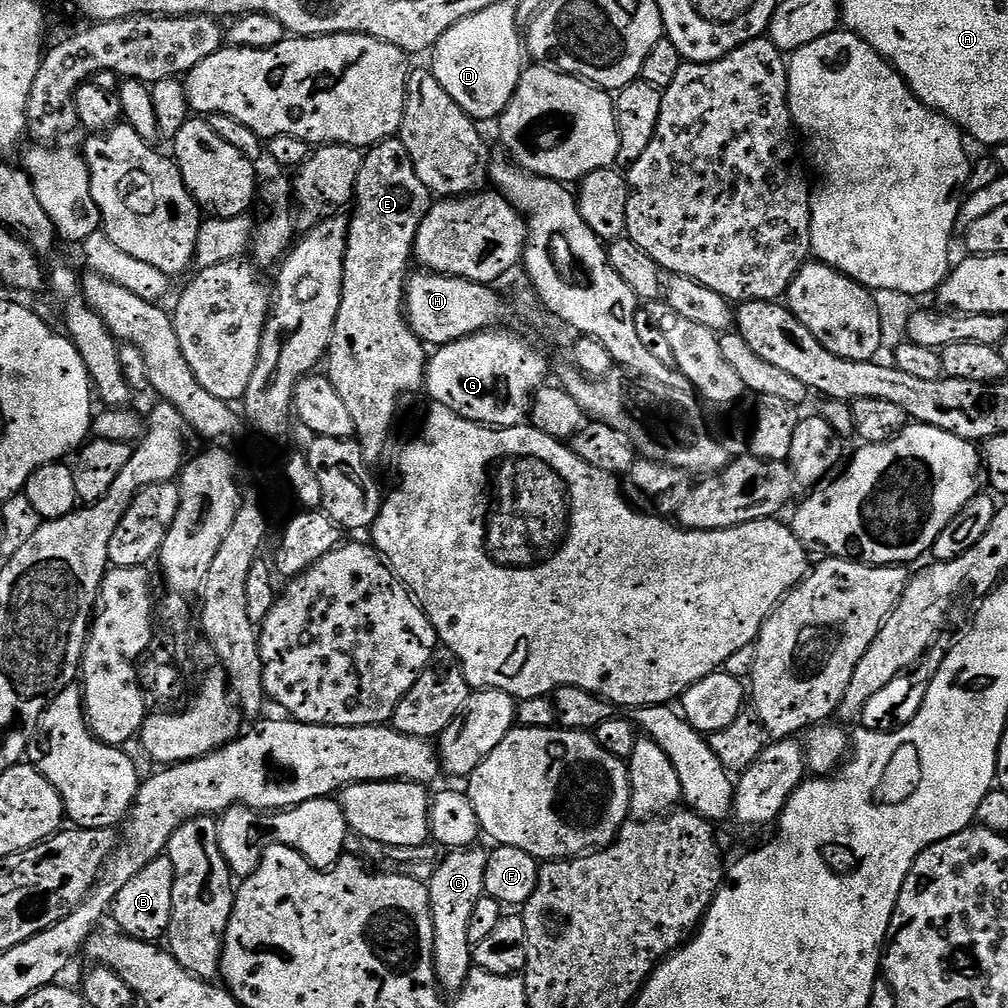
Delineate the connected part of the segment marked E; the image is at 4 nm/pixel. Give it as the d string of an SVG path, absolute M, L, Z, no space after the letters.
M399 138L384 140L381 144L373 144L371 148L364 152L364 161L362 162L362 170L358 174L358 182L356 183L356 191L354 193L354 205L356 204L356 213L351 213L348 221L348 246L346 248L346 266L344 267L344 277L342 278L342 302L338 306L338 318L334 322L334 334L330 338L330 346L328 347L328 355L326 357L326 375L328 381L334 386L334 390L338 390L338 394L342 397L342 402L346 406L350 418L354 418L354 426L356 427L355 439L358 441L364 458L369 462L375 462L384 452L384 447L388 444L388 435L392 432L392 423L396 420L396 407L400 404L400 395L403 392L416 392L425 387L426 369L430 359L429 353L426 351L426 345L423 340L419 340L408 325L408 318L404 306L404 293L408 287L410 279L410 271L408 272L408 260L413 259L414 249L416 247L416 235L418 234L418 226L426 218L430 207L430 193L428 187L422 182L422 178L418 178L418 174L414 170L414 162L410 162L410 154L406 154L406 146L402 146Z

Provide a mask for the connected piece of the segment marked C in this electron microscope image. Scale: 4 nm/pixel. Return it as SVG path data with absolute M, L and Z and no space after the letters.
M480 846L452 850L448 856L432 872L432 877L427 877L428 897L430 898L430 918L434 922L434 974L440 984L441 993L451 994L460 993L466 986L468 975L472 973L472 950L474 945L470 942L470 917L474 906L478 903L478 898L486 895L486 862L488 852L480 849Z

